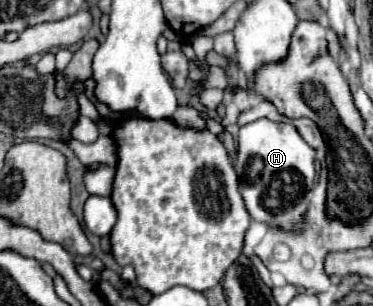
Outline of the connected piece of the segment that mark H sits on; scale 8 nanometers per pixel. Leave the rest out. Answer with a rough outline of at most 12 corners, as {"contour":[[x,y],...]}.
{"contour":[[292,123],[240,127],[252,219],[300,231],[316,151]]}

